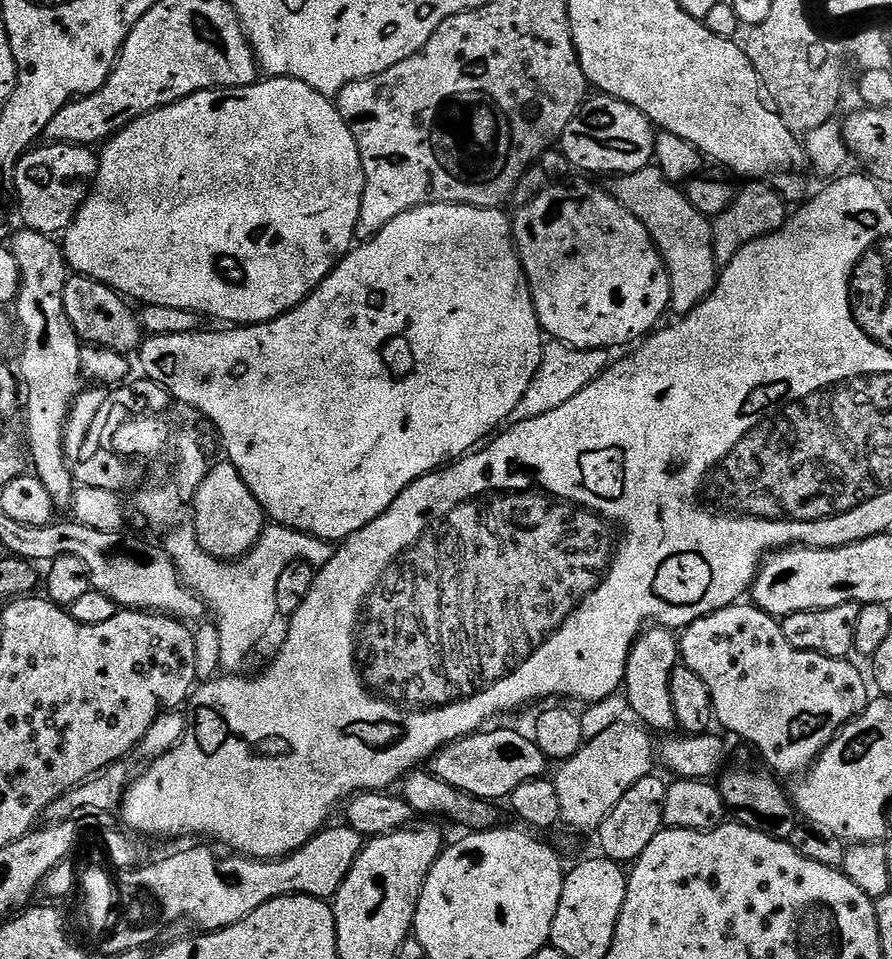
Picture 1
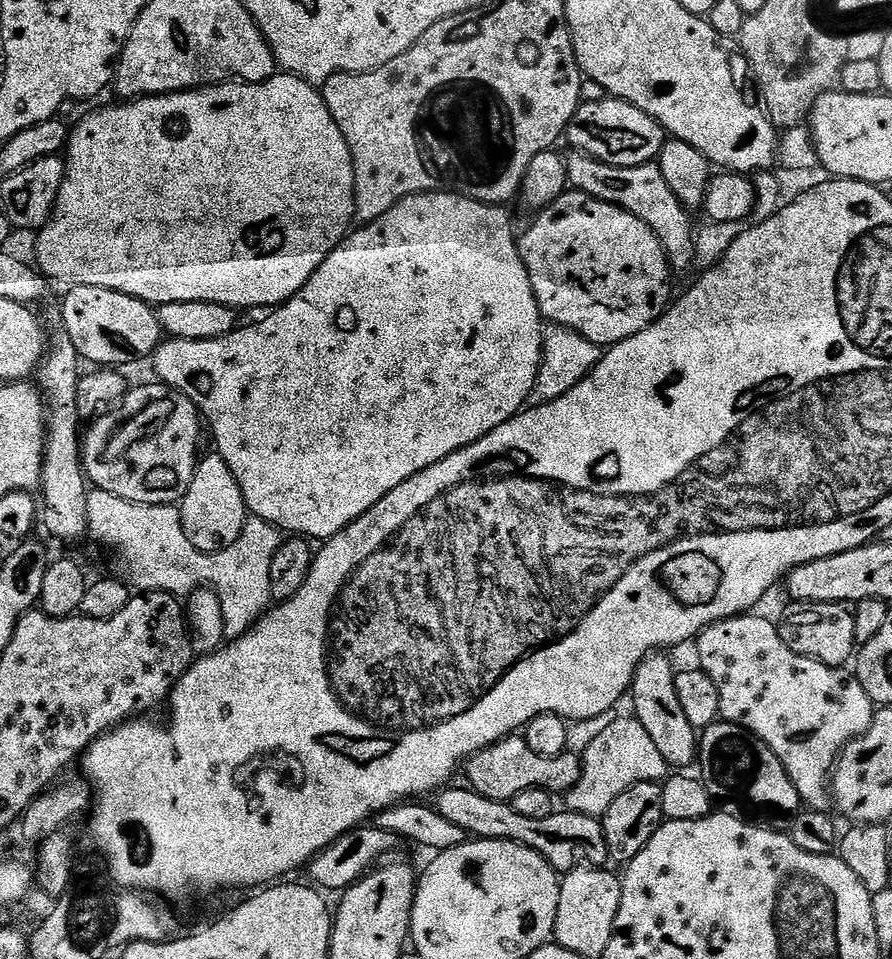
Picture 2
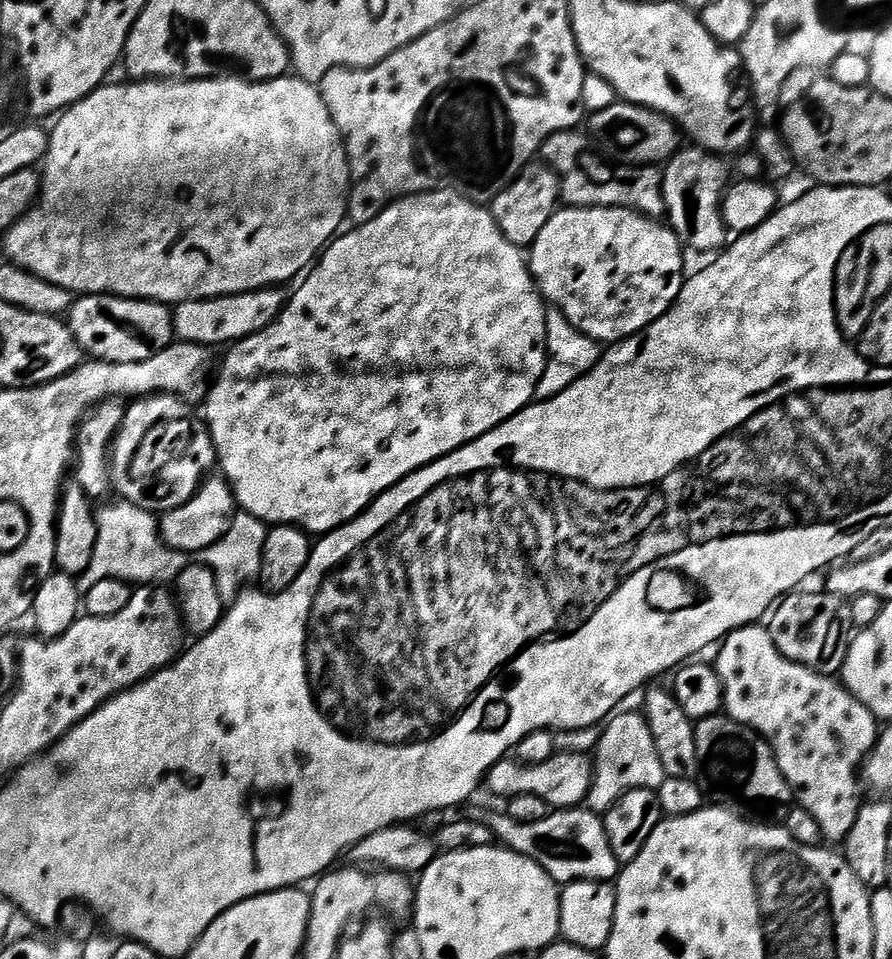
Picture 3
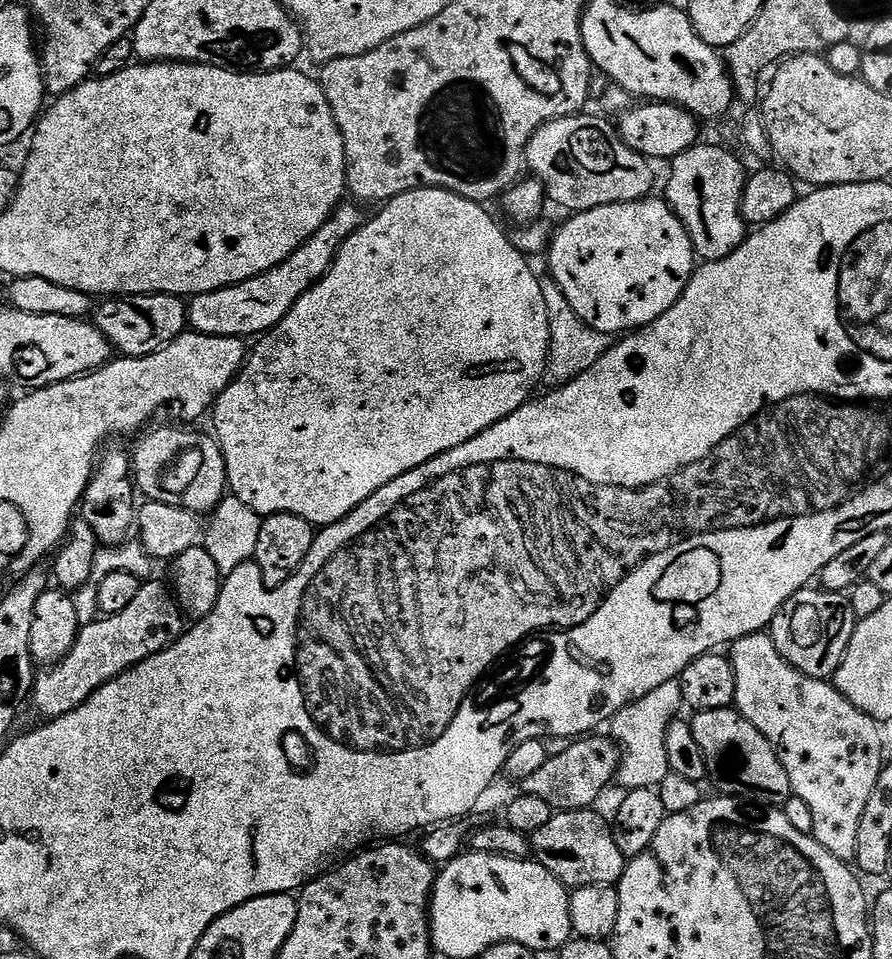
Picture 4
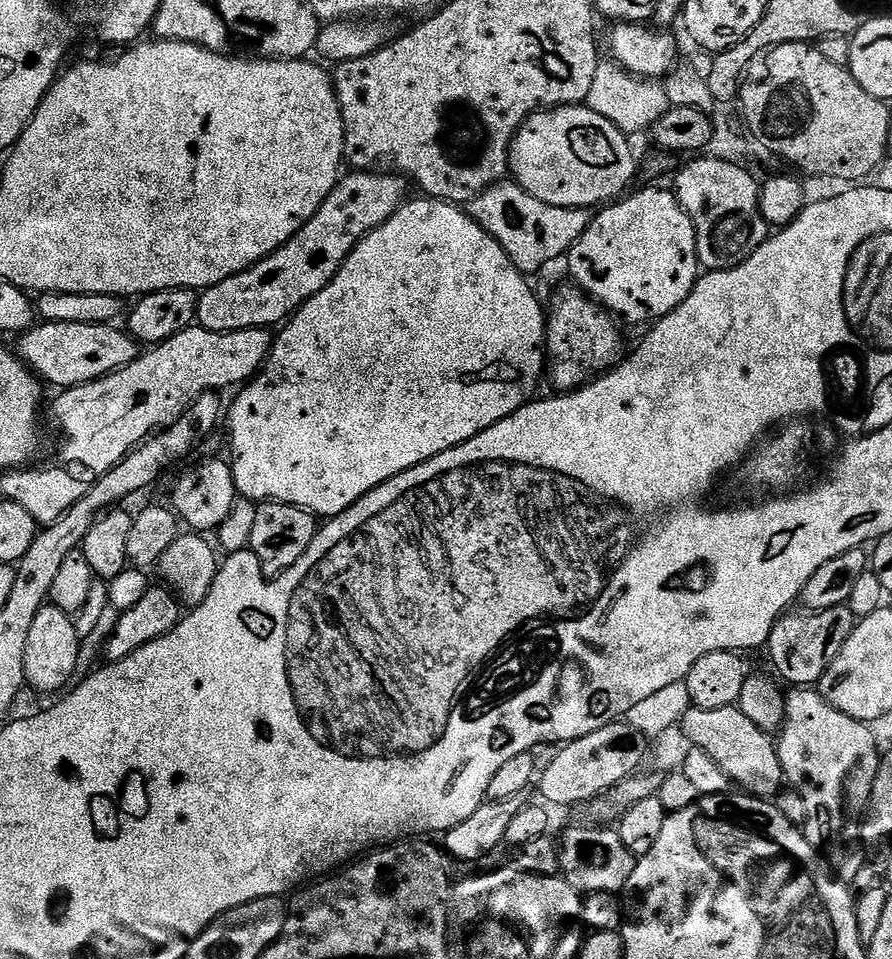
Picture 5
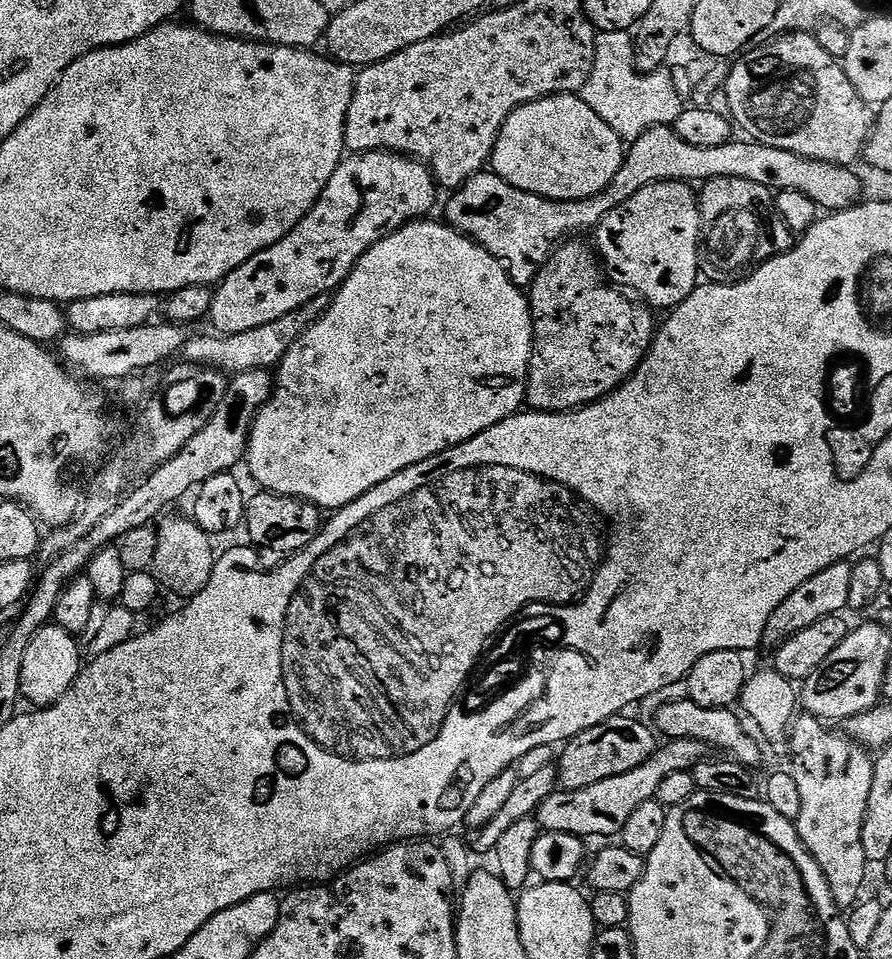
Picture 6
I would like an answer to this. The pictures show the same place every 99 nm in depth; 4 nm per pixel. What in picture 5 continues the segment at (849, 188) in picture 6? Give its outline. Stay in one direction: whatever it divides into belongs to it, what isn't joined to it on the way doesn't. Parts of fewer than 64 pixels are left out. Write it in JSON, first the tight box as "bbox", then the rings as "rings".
{"bbox":[466,182,593,274],"rings":[[[515,182],[490,185],[466,206],[466,211],[474,222],[478,222],[478,226],[482,226],[500,243],[517,270],[525,274],[542,271],[559,256],[560,259],[567,257],[593,217],[593,213],[586,208],[550,206],[525,192]]]}

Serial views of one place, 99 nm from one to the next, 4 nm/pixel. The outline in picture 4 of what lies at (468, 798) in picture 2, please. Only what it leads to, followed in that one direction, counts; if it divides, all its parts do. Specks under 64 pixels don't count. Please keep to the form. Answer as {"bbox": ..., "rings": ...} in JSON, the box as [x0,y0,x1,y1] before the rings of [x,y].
{"bbox":[530,810,626,890],"rings":[[[596,810],[557,811],[550,818],[550,822],[546,822],[546,826],[542,826],[542,830],[531,833],[530,848],[538,863],[546,866],[546,870],[550,870],[550,874],[554,874],[572,890],[586,886],[602,886],[603,884],[616,886],[624,877],[626,857],[622,854],[622,850],[618,850],[618,842],[614,842],[611,823],[607,819],[603,820]]]}

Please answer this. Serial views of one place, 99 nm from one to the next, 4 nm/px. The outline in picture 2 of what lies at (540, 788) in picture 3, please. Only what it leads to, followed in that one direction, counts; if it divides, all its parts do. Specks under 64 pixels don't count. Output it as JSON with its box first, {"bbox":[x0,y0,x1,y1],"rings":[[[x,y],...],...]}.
{"bbox":[466,734,582,801],"rings":[[[513,734],[490,747],[475,752],[466,762],[468,768],[467,787],[478,794],[495,800],[511,801],[522,790],[541,788],[553,794],[567,794],[582,774],[581,757],[574,752],[563,752],[557,756],[534,754],[523,735]]]}

